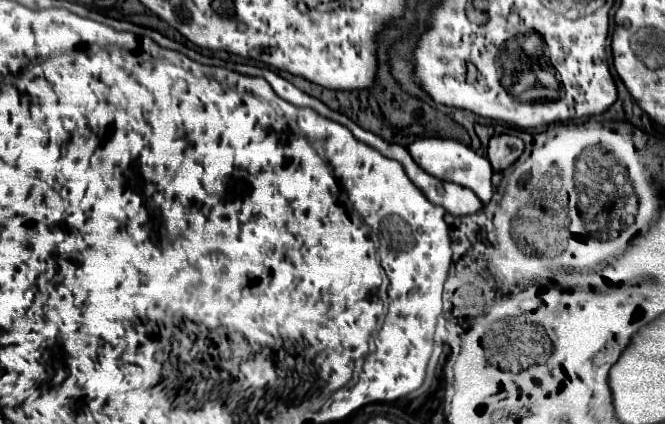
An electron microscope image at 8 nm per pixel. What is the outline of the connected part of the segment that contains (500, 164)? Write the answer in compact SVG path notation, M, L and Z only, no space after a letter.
M496 135L488 143L488 161L494 171L508 169L524 151L522 139L514 135Z

